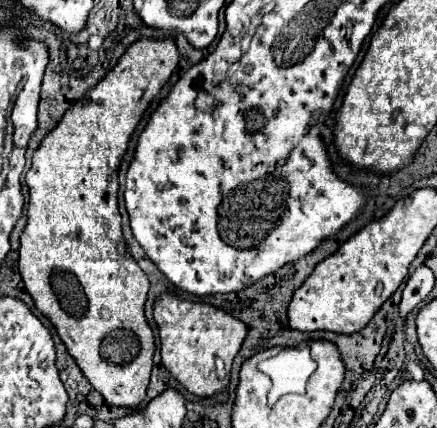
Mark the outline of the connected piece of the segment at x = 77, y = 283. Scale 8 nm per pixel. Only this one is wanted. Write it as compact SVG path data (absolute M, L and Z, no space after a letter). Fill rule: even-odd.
M142 38L126 48L118 64L78 98L44 136L26 174L28 222L20 234L20 274L36 308L54 324L60 340L80 366L88 382L110 406L138 406L146 398L150 382L154 336L144 318L144 302L150 288L146 272L134 262L130 250L122 250L118 212L118 166L128 150L130 136L150 100L166 84L178 66L174 38Z

